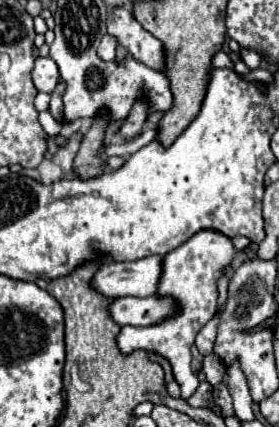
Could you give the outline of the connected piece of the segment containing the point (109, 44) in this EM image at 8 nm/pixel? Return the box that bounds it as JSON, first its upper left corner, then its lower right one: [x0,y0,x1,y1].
[97,35,117,61]

